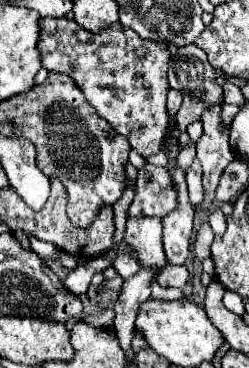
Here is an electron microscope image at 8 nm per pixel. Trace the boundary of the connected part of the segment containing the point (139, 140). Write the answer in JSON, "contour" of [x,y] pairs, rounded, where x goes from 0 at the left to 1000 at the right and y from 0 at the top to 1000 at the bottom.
{"contour":[[[181,46],[165,52],[157,144],[173,182],[277,204],[390,307],[470,361],[502,367],[558,421],[598,427],[639,416],[679,340],[671,182],[687,144],[663,111],[582,111],[486,63],[438,68],[422,90],[357,90],[293,52]]]}

